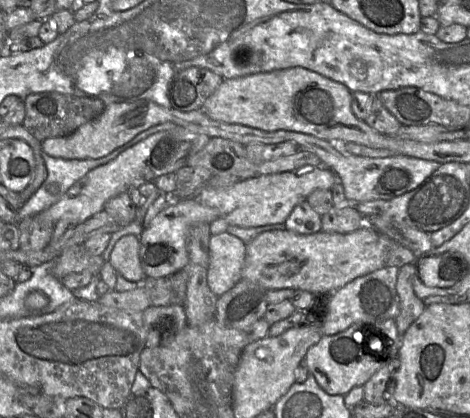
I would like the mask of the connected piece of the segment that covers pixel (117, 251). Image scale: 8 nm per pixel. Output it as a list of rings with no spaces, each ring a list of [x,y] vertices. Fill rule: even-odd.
[[[126,235],[117,241],[110,255],[110,264],[115,271],[133,282],[142,282],[146,277],[139,257],[139,248],[139,237]]]

